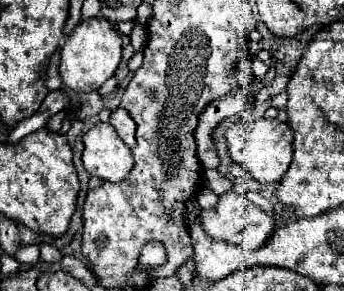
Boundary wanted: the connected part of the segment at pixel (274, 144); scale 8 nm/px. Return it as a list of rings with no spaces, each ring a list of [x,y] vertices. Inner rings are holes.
[[[259,119],[253,123],[239,121],[227,131],[229,141],[229,153],[233,161],[243,165],[255,181],[269,185],[279,183],[279,179],[287,173],[291,161],[293,161],[293,133],[289,123],[281,123],[277,119]]]

